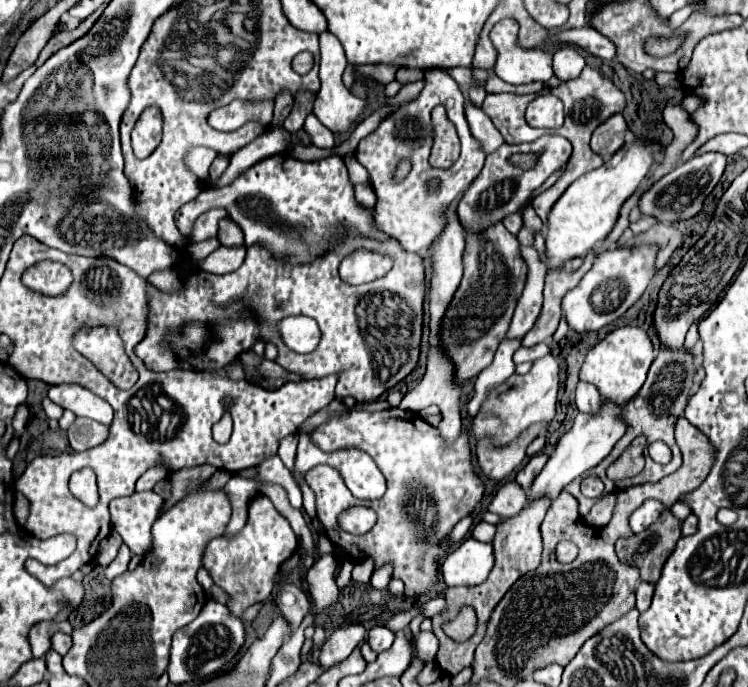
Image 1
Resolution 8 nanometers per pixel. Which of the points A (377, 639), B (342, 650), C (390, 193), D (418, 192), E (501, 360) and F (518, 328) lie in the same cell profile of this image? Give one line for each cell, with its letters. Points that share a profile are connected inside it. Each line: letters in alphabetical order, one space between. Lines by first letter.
A
B
C D
E
F

